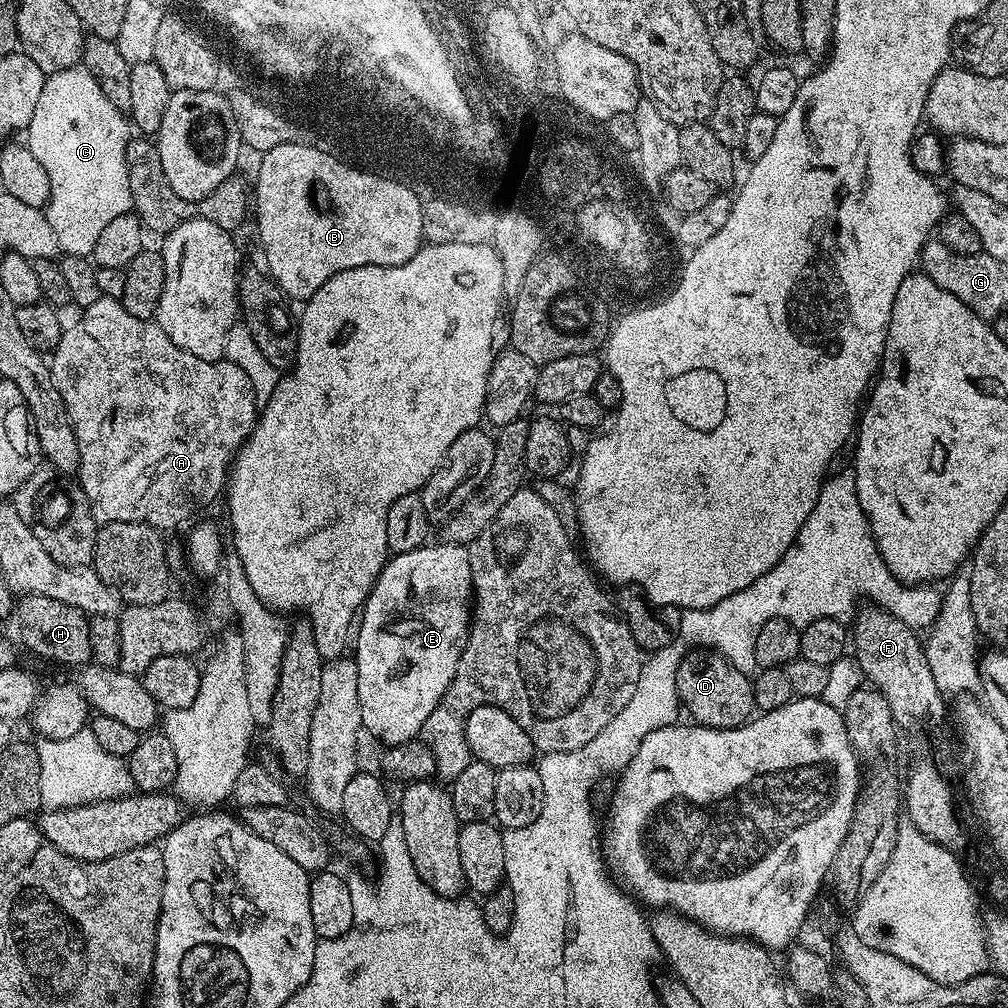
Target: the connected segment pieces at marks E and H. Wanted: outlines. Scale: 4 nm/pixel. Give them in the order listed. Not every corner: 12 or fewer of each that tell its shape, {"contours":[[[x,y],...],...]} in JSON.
{"contours":[[[468,548],[389,559],[354,632],[362,728],[419,737],[468,644]],[[54,598],[15,605],[25,646],[56,664],[92,660],[89,617]]]}

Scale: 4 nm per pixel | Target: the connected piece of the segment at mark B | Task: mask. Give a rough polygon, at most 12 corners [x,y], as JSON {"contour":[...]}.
{"contour":[[310,144],[259,157],[266,271],[303,302],[402,266],[422,200]]}

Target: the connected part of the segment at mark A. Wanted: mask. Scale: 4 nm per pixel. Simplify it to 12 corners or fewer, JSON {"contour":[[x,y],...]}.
{"contour":[[101,295],[50,354],[97,525],[225,491],[250,378]]}

